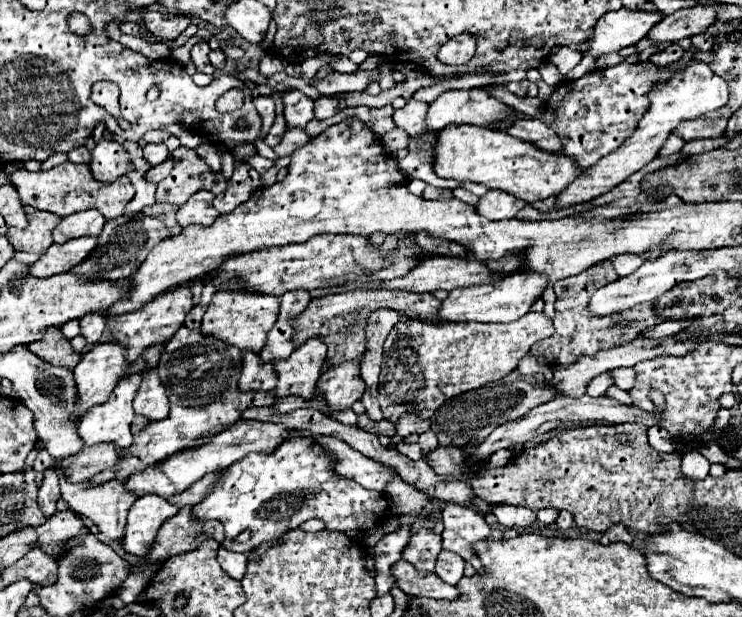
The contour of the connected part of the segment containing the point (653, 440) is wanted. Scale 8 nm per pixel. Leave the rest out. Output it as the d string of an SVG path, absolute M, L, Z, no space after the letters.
M655 425L655 427L649 429L649 443L651 443L653 449L663 451L663 453L675 451L675 441L673 441L673 437L667 433L667 429L663 429L663 427L659 427L659 425Z

